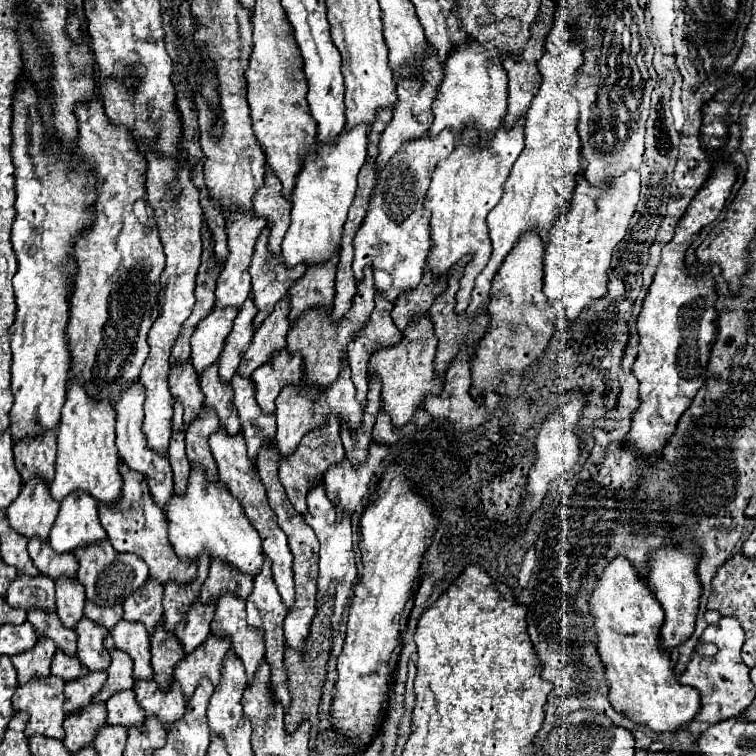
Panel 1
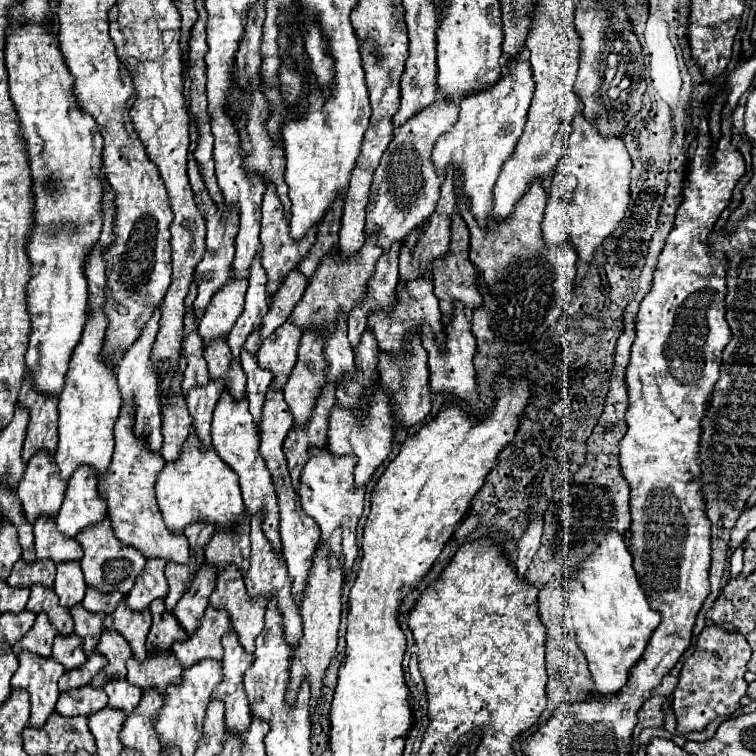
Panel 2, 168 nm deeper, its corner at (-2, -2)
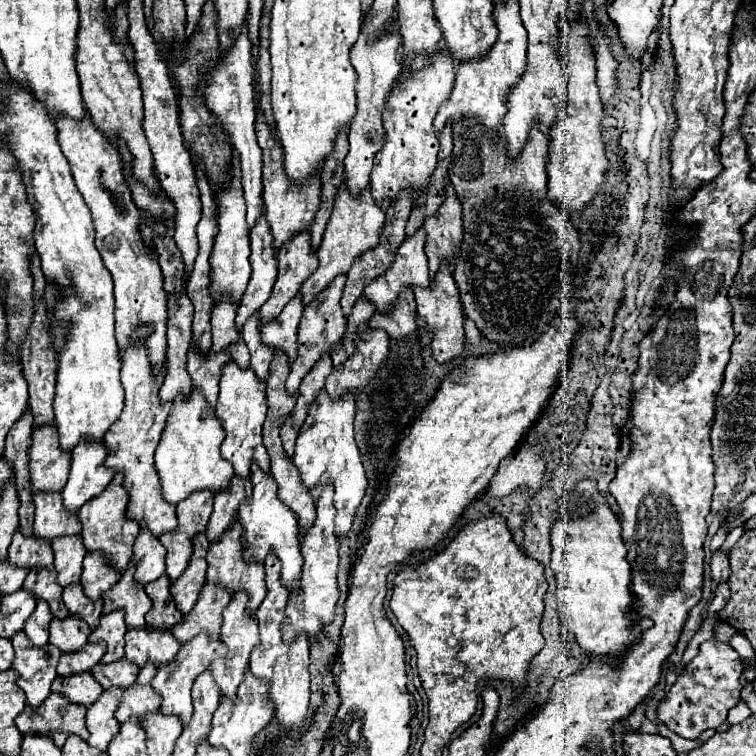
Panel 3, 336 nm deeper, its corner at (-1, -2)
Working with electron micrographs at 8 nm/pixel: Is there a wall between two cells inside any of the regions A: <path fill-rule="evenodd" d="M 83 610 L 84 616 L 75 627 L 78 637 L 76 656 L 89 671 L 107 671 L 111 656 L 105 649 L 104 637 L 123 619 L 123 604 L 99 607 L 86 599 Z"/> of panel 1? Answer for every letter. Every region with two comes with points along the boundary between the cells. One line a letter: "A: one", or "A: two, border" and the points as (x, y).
A: two, border (84, 616), (97, 622), (109, 629)

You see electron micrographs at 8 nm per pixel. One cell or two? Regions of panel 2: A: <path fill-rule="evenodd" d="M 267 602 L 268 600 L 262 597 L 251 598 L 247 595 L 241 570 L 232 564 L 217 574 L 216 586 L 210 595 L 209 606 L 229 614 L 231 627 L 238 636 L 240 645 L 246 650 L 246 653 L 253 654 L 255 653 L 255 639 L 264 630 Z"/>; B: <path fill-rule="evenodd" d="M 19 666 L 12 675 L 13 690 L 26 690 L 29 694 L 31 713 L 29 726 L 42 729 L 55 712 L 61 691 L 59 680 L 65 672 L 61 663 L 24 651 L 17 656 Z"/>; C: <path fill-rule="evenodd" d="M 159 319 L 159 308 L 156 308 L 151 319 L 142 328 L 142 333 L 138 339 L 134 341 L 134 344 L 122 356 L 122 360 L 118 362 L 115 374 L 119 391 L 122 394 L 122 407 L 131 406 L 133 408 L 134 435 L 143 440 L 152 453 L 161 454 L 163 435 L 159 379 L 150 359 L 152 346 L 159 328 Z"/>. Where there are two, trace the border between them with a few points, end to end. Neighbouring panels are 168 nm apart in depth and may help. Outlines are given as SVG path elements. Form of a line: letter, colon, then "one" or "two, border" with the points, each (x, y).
A: one
B: one
C: one

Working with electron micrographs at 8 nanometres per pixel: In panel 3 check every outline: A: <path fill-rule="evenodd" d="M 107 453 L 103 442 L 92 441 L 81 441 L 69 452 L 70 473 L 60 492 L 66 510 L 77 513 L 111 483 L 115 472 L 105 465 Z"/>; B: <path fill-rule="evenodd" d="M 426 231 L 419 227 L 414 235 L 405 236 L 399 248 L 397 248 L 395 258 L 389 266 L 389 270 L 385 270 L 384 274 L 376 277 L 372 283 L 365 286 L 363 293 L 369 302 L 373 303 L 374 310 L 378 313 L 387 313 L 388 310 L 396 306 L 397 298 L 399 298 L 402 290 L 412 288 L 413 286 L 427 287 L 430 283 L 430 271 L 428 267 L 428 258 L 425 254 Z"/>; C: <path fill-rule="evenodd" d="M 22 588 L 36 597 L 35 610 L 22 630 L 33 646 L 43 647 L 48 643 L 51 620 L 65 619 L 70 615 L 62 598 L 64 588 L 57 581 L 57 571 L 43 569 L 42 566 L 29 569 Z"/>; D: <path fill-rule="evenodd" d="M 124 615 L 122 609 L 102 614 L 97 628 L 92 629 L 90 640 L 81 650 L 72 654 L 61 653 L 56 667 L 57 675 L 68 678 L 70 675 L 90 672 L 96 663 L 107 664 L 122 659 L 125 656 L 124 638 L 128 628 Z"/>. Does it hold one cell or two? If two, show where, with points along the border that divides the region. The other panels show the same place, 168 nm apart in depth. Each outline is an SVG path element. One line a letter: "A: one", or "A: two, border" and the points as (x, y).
A: one
B: one
C: two, border (36, 598), (42, 598), (47, 603), (54, 617)
D: two, border (90, 640), (101, 640), (105, 643), (105, 650), (100, 658), (101, 661)

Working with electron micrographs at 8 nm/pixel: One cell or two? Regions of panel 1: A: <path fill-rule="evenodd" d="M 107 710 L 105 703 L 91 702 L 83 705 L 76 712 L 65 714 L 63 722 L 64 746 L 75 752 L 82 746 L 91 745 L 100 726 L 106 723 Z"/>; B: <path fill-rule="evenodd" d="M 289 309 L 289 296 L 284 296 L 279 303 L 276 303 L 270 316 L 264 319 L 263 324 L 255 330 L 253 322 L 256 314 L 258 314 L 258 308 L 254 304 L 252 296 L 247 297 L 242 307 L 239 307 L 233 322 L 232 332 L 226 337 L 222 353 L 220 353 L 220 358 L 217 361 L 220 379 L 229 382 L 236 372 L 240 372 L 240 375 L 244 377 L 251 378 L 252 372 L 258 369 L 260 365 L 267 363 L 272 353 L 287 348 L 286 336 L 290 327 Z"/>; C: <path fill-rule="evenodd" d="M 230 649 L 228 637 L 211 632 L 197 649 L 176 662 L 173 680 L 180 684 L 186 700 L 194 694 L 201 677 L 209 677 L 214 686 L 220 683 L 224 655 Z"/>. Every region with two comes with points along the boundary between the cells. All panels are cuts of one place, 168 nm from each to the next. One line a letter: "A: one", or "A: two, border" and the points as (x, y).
A: one
B: two, border (255, 330), (247, 349), (239, 361), (237, 371)
C: one

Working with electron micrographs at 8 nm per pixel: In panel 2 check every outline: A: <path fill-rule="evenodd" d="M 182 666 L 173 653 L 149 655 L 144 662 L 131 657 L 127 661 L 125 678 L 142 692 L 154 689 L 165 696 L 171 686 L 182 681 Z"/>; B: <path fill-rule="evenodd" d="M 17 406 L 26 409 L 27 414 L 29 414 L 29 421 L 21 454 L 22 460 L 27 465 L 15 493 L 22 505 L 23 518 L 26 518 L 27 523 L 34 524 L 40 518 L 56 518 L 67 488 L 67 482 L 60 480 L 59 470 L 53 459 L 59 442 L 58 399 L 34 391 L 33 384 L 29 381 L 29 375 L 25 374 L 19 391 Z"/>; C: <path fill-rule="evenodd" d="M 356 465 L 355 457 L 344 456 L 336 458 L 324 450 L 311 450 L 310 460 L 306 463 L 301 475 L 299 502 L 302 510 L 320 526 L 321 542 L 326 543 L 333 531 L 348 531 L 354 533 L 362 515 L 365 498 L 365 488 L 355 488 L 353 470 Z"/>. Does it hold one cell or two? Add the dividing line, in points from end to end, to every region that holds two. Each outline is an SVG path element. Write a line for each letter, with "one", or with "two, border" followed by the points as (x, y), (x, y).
A: one
B: two, border (52, 456), (44, 450), (39, 450), (27, 464)
C: one

